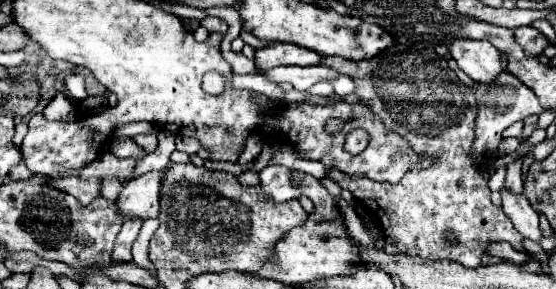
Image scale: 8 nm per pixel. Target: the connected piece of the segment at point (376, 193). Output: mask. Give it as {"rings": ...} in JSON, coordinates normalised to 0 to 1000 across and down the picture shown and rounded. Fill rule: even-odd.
{"rings":[[[712,152],[701,166],[701,180],[691,173],[680,194],[673,194],[673,235],[665,208],[640,221],[612,194],[583,194],[576,221],[604,242],[608,256],[629,263],[640,291],[637,325],[647,332],[655,360],[665,367],[669,388],[687,408],[698,450],[709,450],[727,484],[734,484],[748,533],[763,533],[763,547],[784,554],[770,588],[763,588],[763,602],[759,588],[748,588],[748,581],[730,595],[730,609],[716,637],[669,630],[669,623],[640,630],[629,602],[590,581],[586,609],[601,623],[612,651],[629,657],[647,692],[647,706],[655,706],[658,727],[669,734],[665,747],[673,754],[673,768],[691,810],[691,837],[694,837],[691,865],[698,865],[698,879],[737,879],[737,886],[755,886],[766,900],[813,900],[813,907],[820,900],[842,927],[860,927],[871,913],[906,907],[903,893],[885,893],[878,879],[878,851],[885,837],[917,837],[924,865],[942,872],[942,851],[939,851],[942,817],[921,782],[906,727],[885,706],[881,692],[885,657],[878,644],[878,623],[871,616],[863,567],[856,567],[856,554],[845,533],[849,491],[856,484],[856,374],[860,374],[853,304],[827,284],[827,270],[817,256],[817,242],[809,235],[799,194],[784,187],[781,173],[741,173],[741,166],[730,166],[727,152]],[[806,817],[817,817],[813,844]]]}

